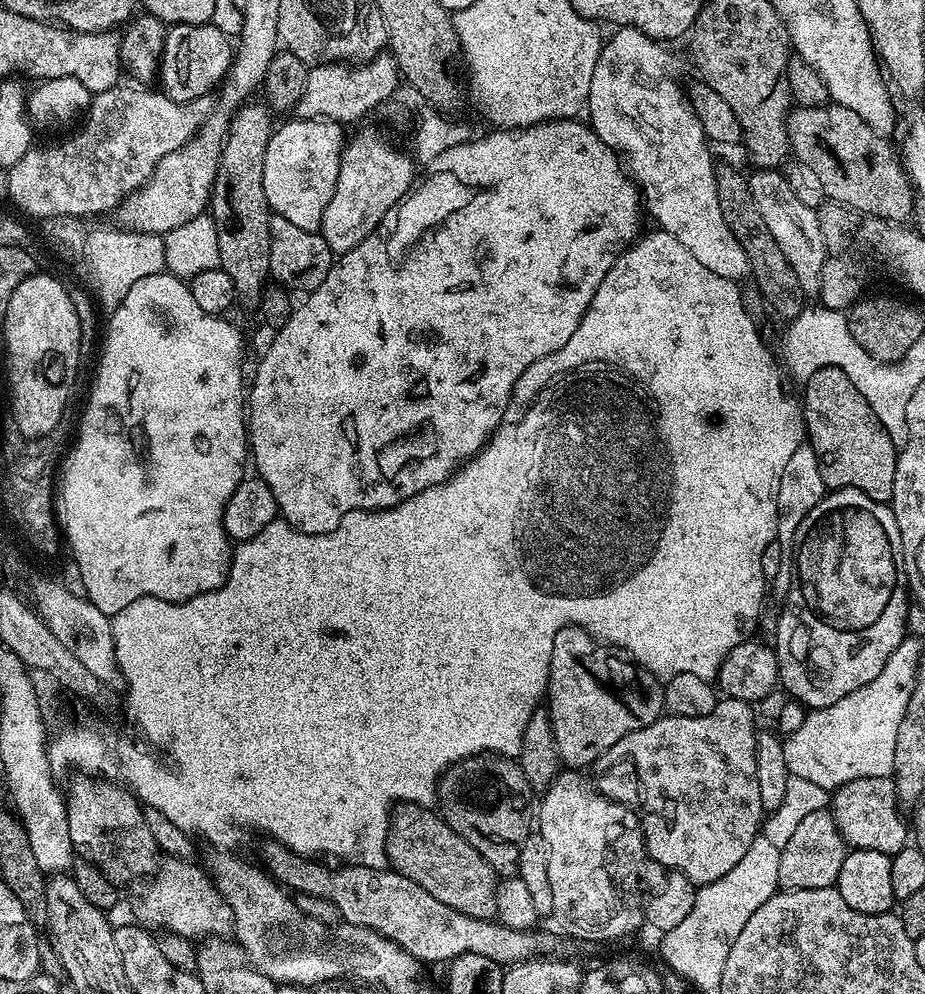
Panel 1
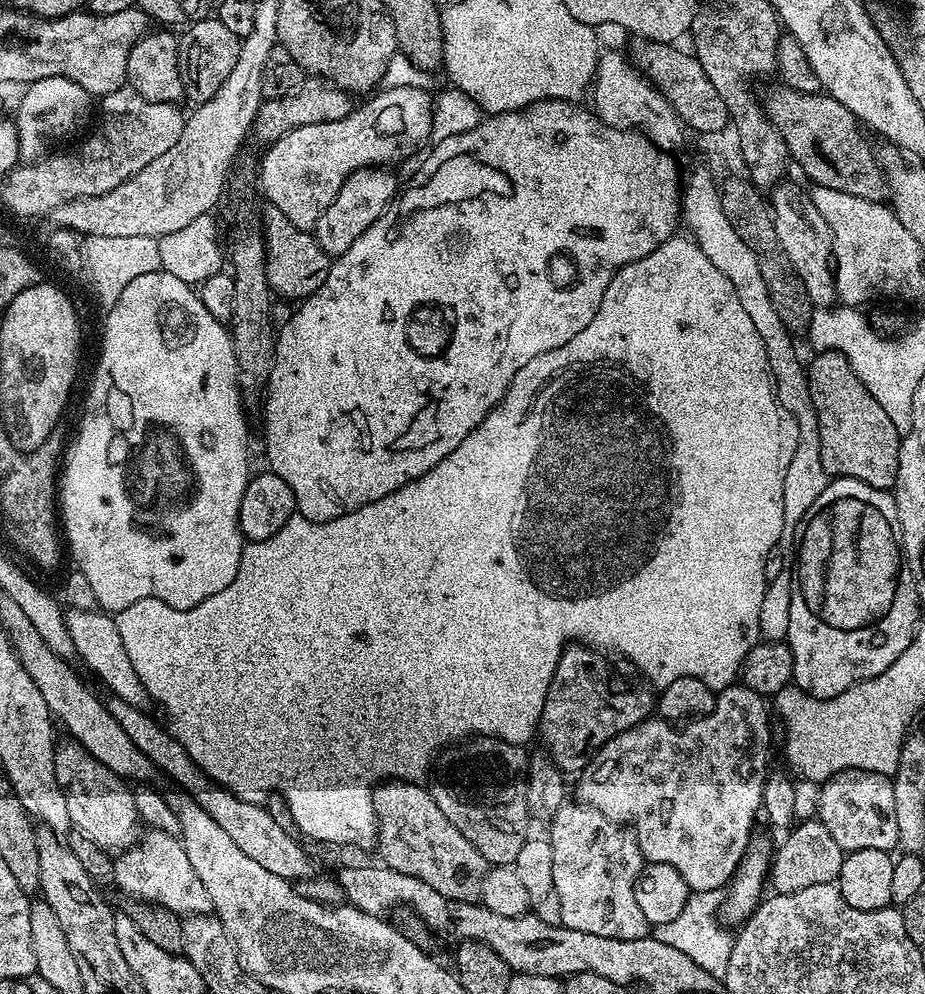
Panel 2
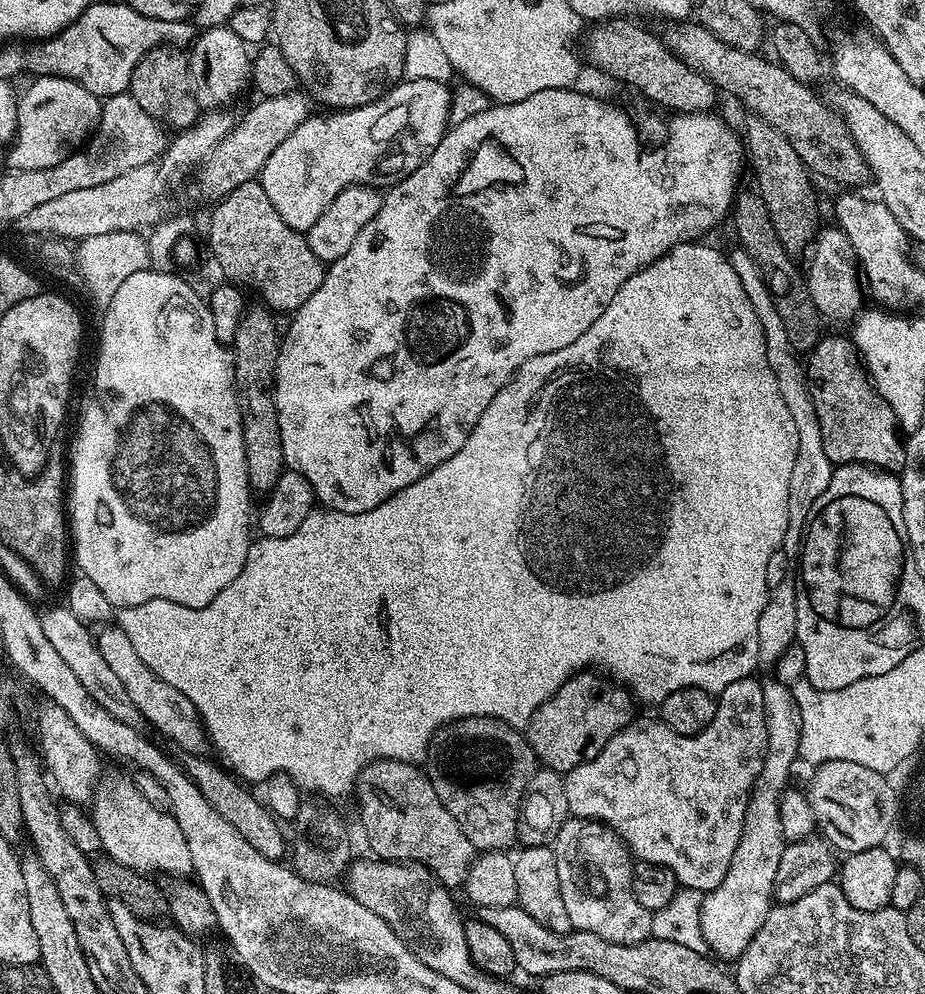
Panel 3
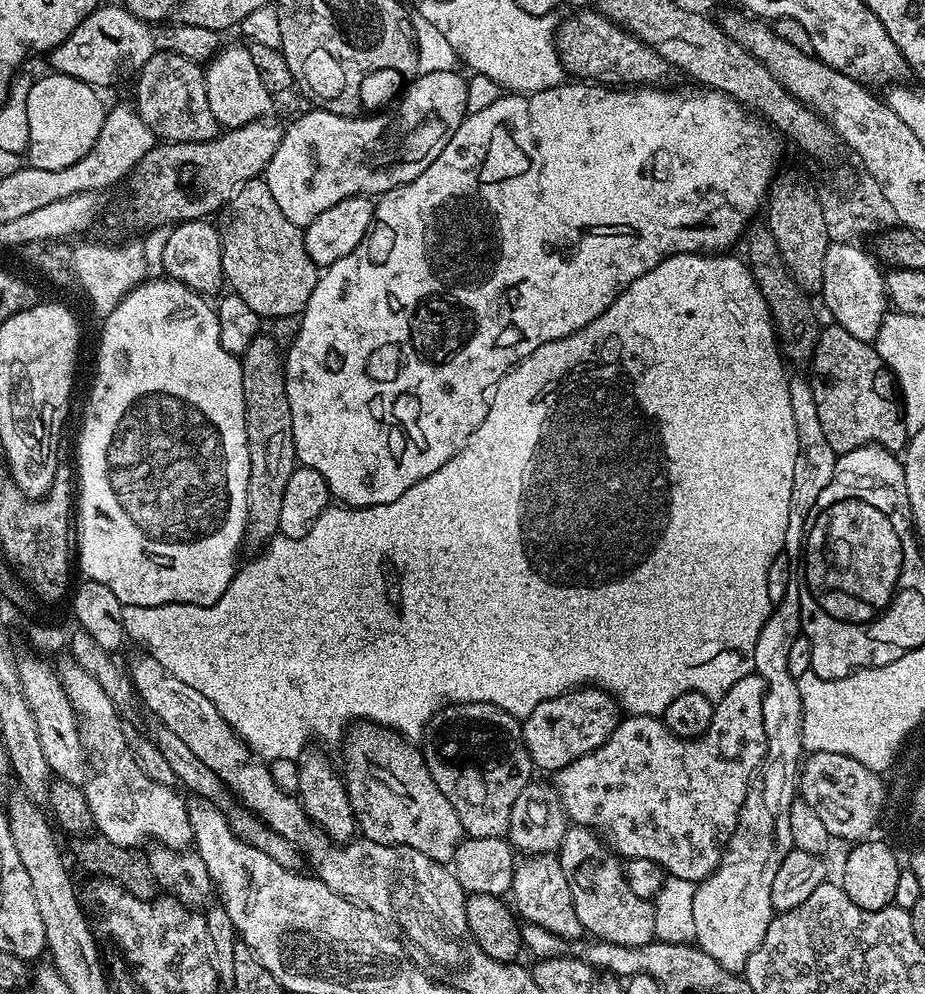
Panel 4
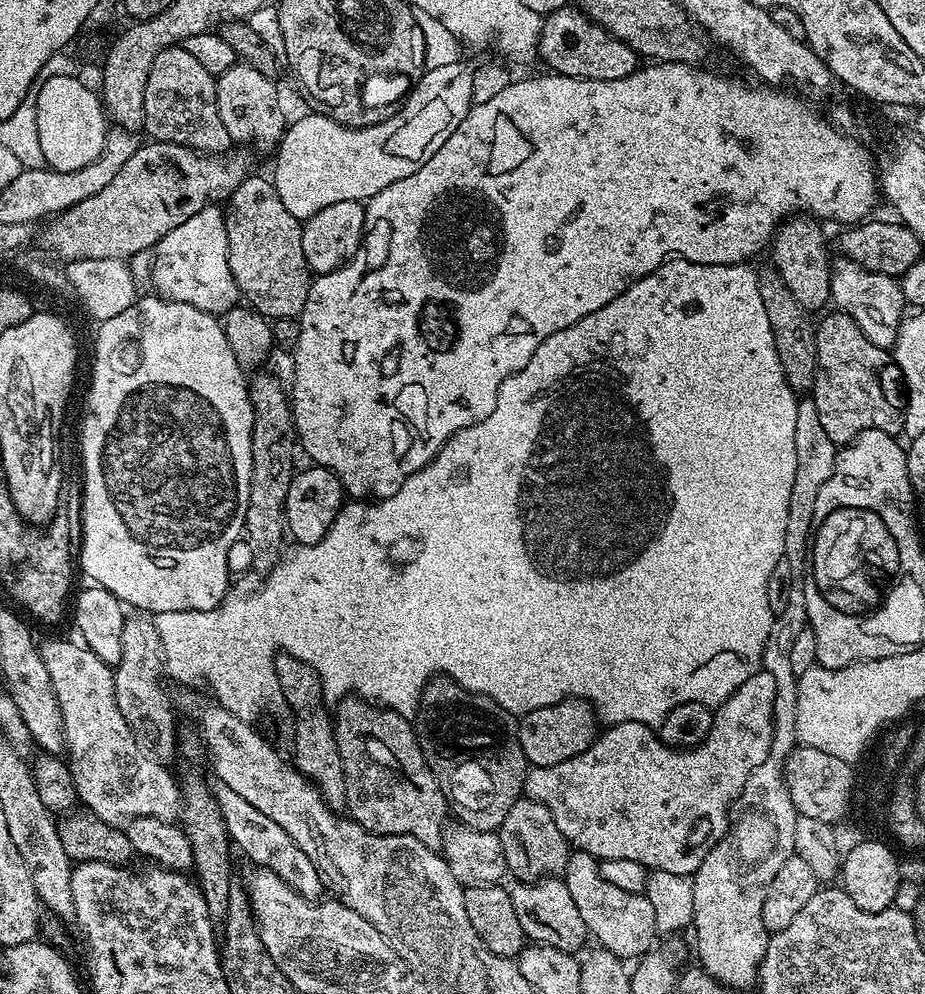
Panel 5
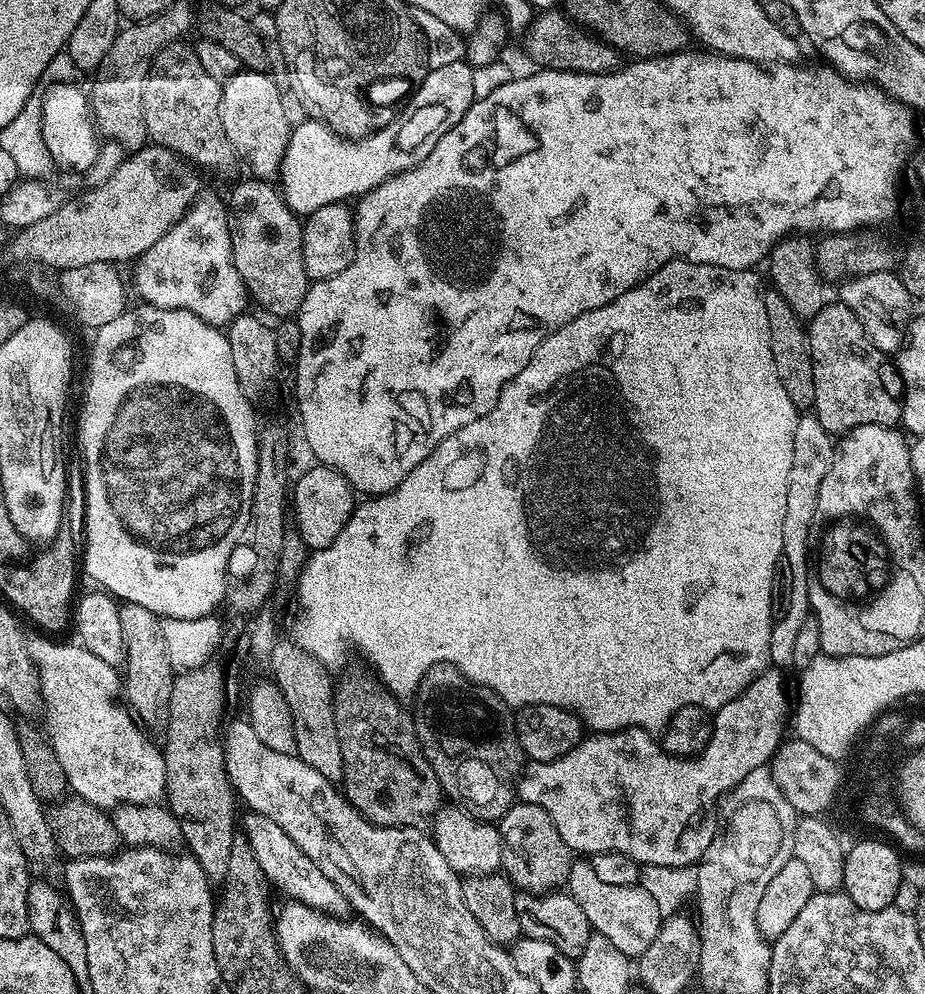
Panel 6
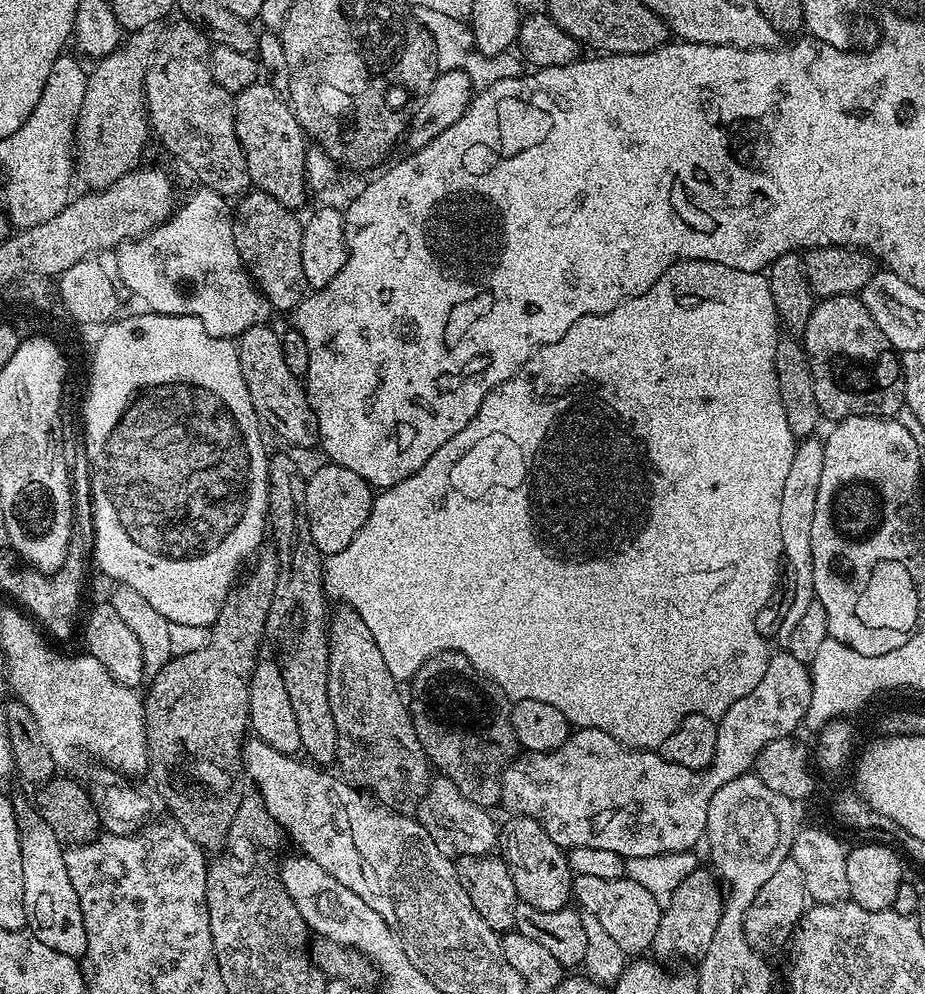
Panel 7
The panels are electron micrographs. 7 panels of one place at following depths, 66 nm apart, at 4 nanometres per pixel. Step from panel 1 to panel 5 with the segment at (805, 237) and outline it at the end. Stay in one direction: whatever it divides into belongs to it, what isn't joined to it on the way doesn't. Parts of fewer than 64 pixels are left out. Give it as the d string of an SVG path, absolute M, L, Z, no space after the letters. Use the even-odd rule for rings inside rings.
M840 258L831 265L832 298L831 303L841 312L854 318L854 322L874 342L874 346L891 349L896 343L896 333L900 321L906 315L906 301L903 287L893 277L881 272L868 272L847 258Z

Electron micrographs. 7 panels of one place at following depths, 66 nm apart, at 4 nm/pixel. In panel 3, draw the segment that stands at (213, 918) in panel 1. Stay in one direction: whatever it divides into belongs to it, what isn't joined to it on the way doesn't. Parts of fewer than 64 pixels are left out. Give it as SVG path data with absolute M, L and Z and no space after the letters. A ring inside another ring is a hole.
M131 779L116 780L109 788L101 787L94 797L91 805L90 819L96 824L100 847L111 859L117 860L132 872L153 874L152 872L165 872L168 876L193 875L190 862L190 849L186 846L186 838L182 835L182 826L167 811L159 812L153 801L147 800L139 792Z

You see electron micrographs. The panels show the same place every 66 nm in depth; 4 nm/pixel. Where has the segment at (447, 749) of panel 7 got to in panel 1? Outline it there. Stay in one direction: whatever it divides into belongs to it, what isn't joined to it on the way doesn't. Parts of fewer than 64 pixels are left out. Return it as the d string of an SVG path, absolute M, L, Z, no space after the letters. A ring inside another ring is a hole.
M466 756L453 764L438 781L438 805L444 823L450 825L459 836L466 838L466 842L470 842L470 846L474 846L474 850L486 858L486 862L500 878L507 878L519 869L520 851L530 834L531 828L528 827L534 824L533 813L532 816L528 813L528 807L534 804L532 795L534 789L528 783L528 775L521 770L515 759L506 756Z

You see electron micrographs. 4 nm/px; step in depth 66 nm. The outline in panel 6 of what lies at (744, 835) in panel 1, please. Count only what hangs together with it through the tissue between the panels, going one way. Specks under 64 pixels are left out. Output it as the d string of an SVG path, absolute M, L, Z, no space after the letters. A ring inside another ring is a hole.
M769 667L758 678L754 678L754 682L750 682L750 686L746 686L746 690L742 690L742 694L738 694L738 698L726 702L726 706L715 709L710 742L704 747L704 751L695 758L681 759L679 756L670 755L670 753L664 751L657 741L656 744L652 741L655 740L653 733L643 732L640 728L626 728L622 732L596 732L595 734L588 734L592 736L585 735L581 738L578 746L574 746L574 750L562 754L562 758L554 758L550 762L542 762L541 764L529 763L517 779L514 789L515 795L523 803L542 806L542 810L546 810L546 814L550 814L550 822L554 822L554 830L558 830L558 834L562 834L562 842L566 842L566 846L572 849L573 853L617 852L618 854L626 854L626 858L634 858L636 863L641 866L653 864L654 866L681 868L687 864L695 865L702 858L702 854L706 854L706 846L710 846L710 842L714 842L716 837L718 827L717 801L723 798L734 786L738 786L738 782L742 782L742 778L746 778L746 774L750 774L750 770L765 767L771 761L781 741L785 739L784 723L787 720L789 723L790 720L790 700L788 704L788 688L784 685L784 676L780 672L783 671L779 667Z

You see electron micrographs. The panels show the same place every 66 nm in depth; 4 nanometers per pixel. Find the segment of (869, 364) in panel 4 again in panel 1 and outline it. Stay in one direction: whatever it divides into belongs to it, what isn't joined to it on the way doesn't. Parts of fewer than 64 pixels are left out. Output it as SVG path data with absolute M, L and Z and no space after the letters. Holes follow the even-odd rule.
M820 368L810 377L807 377L802 395L802 411L806 425L806 436L816 452L818 458L818 470L822 474L822 482L825 489L835 490L838 488L857 488L875 500L885 502L891 501L894 490L894 470L896 469L896 458L898 446L886 434L882 422L870 410L870 402L858 394L854 382L846 378L841 368Z

